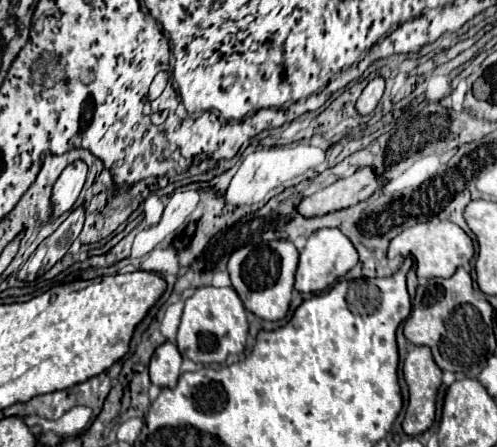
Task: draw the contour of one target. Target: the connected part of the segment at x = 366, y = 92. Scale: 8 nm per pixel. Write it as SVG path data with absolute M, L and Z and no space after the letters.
M383 77L371 79L369 85L363 89L361 97L359 97L357 103L355 103L357 113L359 113L359 115L369 115L369 113L377 107L377 103L379 103L379 99L381 99L381 95L383 95L383 89L385 89L385 79L383 79Z

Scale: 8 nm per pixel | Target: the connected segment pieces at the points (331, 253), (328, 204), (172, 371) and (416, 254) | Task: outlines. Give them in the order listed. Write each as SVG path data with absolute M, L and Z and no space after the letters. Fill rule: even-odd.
M319 229L307 239L305 249L299 257L299 267L295 275L295 289L299 293L321 293L331 287L339 277L343 277L349 269L357 265L359 257L353 243L339 229Z
M363 167L363 169L357 169L351 177L339 179L333 185L313 193L311 197L301 199L295 209L303 217L319 217L345 207L353 207L359 201L365 201L369 195L373 195L373 191L379 185L381 185L381 179L375 177L373 169Z
M163 343L151 357L149 377L157 387L173 389L181 375L181 353L173 343Z
M431 219L425 223L417 223L415 227L405 229L399 233L391 245L389 245L389 259L401 255L401 257L413 257L417 263L417 277L451 277L457 267L465 265L471 261L475 249L471 237L455 223L451 221L441 221L441 219Z

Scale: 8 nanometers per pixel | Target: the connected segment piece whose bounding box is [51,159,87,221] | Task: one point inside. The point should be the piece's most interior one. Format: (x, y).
(66, 190)

